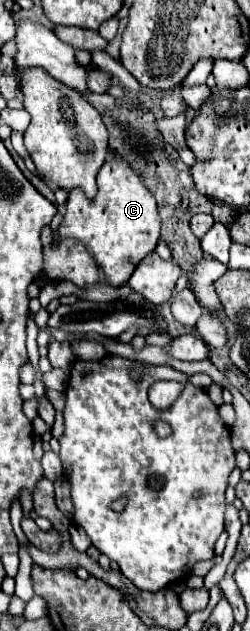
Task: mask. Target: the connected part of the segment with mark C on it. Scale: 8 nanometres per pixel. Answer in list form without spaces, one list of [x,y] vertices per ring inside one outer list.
[[[118,157],[108,159],[98,177],[98,195],[88,201],[80,189],[72,189],[64,219],[58,227],[60,239],[76,239],[92,253],[102,279],[112,287],[128,283],[136,265],[156,249],[160,239],[160,217],[154,195],[134,175],[130,165]]]

